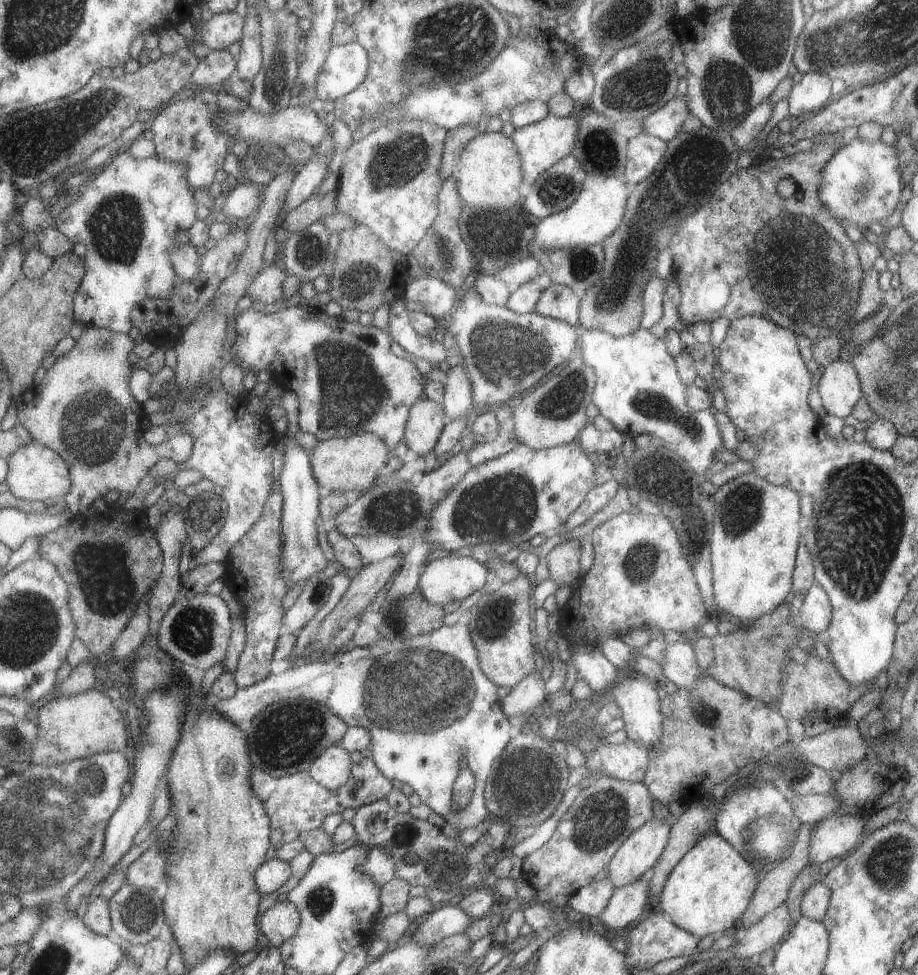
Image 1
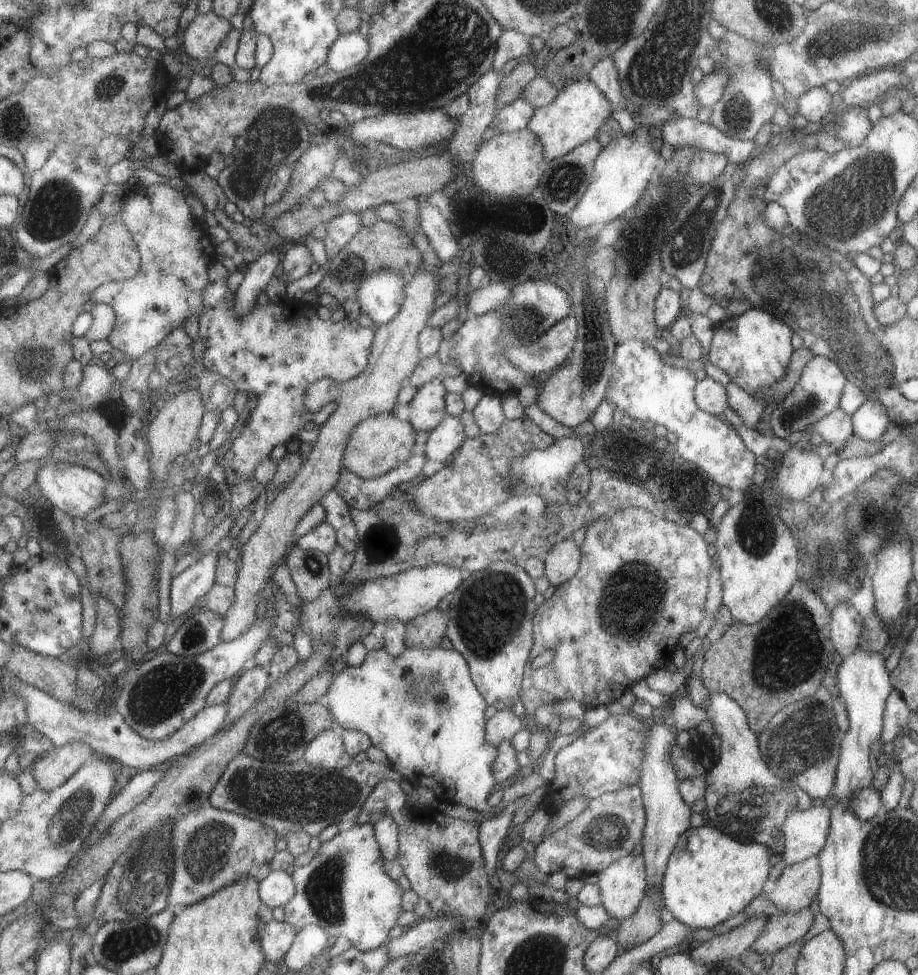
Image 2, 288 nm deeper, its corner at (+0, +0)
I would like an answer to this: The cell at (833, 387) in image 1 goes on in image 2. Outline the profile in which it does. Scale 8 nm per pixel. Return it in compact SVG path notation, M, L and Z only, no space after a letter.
M813 356L805 364L805 368L803 368L797 384L793 386L793 390L781 402L773 404L775 406L773 412L771 412L771 432L773 432L773 436L781 438L781 440L783 438L787 440L787 436L791 436L793 432L801 432L803 428L813 426L815 422L819 422L827 414L831 414L835 408L839 408L841 392L843 392L845 386L847 386L847 378L841 372L837 362L833 362L827 356Z

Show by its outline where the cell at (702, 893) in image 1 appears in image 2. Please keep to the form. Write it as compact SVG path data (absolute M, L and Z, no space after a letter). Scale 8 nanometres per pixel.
M713 824L691 828L681 836L667 874L663 878L663 900L675 920L691 928L717 928L735 918L757 896L769 872L769 848L761 844L743 844Z

